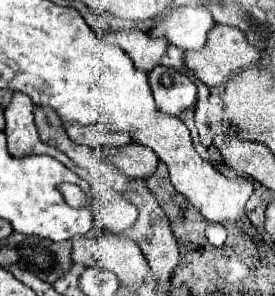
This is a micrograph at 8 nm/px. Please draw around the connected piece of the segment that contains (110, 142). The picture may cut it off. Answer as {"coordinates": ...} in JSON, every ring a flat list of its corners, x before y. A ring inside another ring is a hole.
{"coordinates":[[69,125,67,135,71,141,97,149,97,147,109,147,109,149,121,149,131,143,131,135,127,133,109,133,99,127,79,127,79,125]]}

